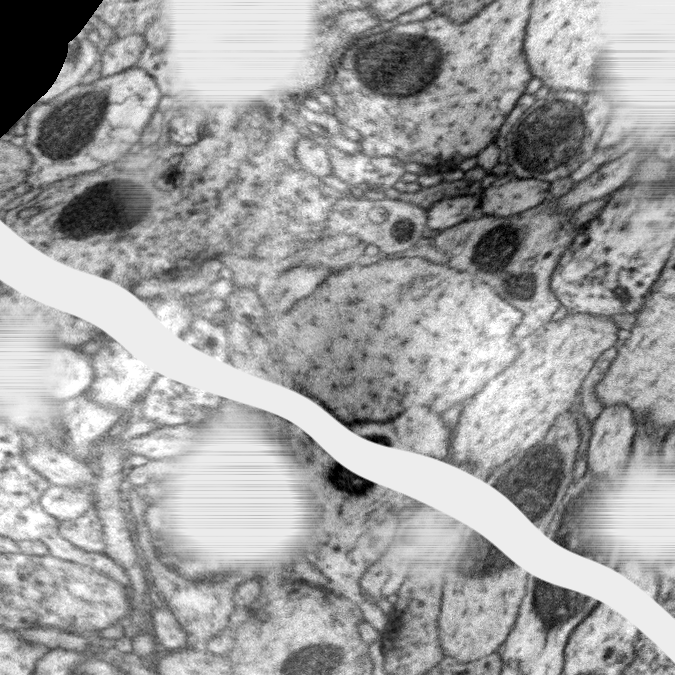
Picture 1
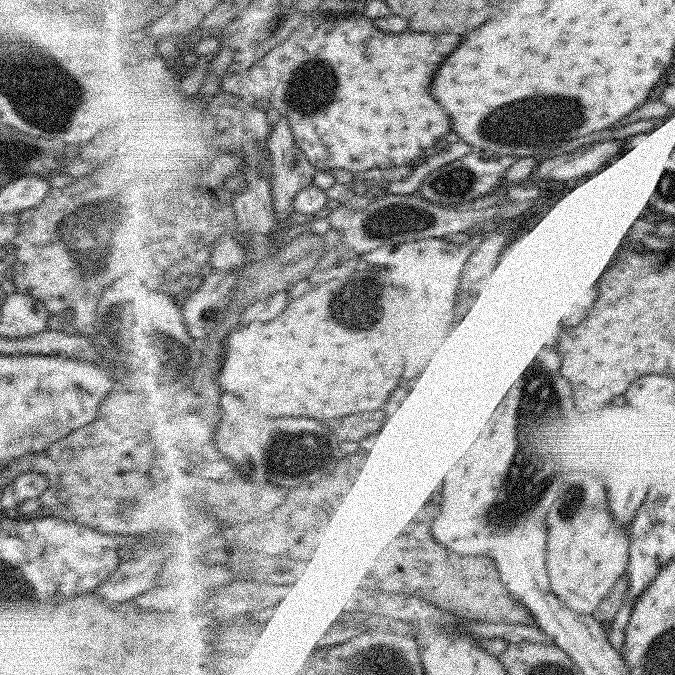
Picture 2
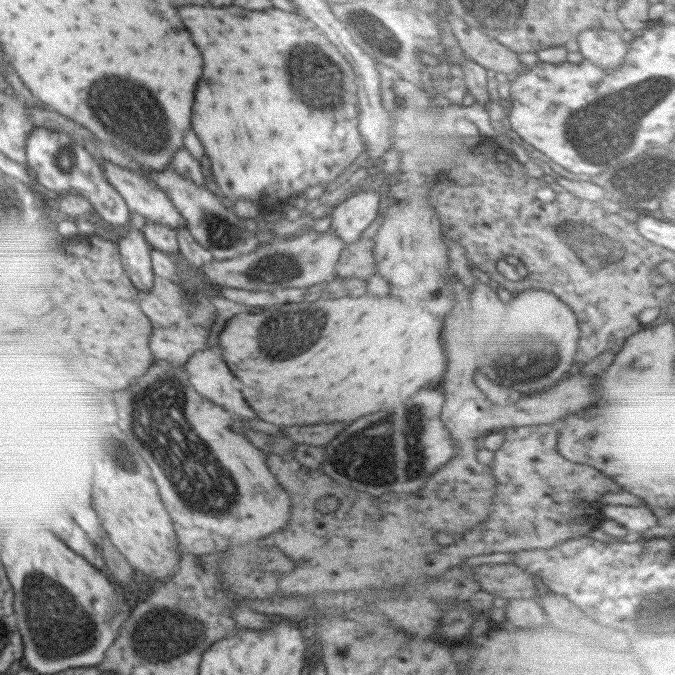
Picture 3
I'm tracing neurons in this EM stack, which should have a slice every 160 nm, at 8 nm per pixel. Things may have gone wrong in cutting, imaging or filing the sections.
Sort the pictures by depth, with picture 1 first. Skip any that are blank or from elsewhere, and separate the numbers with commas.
1, 3, 2

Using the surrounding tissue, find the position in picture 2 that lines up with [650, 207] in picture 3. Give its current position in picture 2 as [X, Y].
[11, 178]

